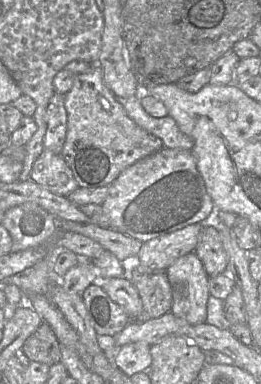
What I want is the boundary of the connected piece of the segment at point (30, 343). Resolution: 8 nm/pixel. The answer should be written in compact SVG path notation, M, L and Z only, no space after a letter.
M49 324L41 325L27 338L22 346L22 352L29 361L52 366L61 362L60 343Z

